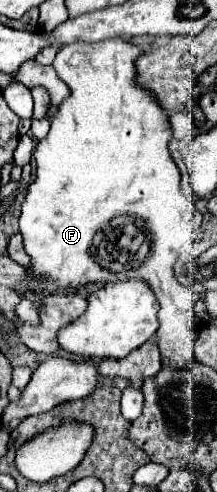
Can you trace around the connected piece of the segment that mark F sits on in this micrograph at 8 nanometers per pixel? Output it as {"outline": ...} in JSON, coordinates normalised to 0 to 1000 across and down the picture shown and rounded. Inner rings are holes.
{"outline":[[[521,75],[521,79],[484,79],[484,83],[447,83],[447,87],[373,87],[373,83],[355,83],[355,87],[300,91],[300,96],[272,104],[272,112],[263,112],[253,124],[244,124],[244,136],[253,136],[272,161],[281,161],[300,173],[327,177],[327,193],[281,205],[281,217],[263,222],[253,238],[235,242],[235,266],[226,266],[226,274],[217,274],[207,283],[189,283],[189,287],[171,291],[171,299],[161,299],[161,311],[152,311],[152,315],[161,315],[161,331],[171,331],[171,360],[161,360],[161,368],[124,380],[124,404],[115,404],[106,425],[97,425],[88,461],[97,461],[97,478],[106,478],[106,486],[115,486],[115,510],[124,510],[124,514],[143,518],[143,526],[152,526],[152,535],[143,535],[143,555],[152,555],[161,563],[207,563],[207,583],[134,583],[134,587],[161,591],[161,596],[198,596],[198,600],[217,600],[217,596],[272,596],[300,579],[392,579],[392,575],[456,575],[456,571],[475,571],[475,575],[502,575],[502,571],[512,571],[512,575],[521,575],[521,571],[576,571],[576,567],[668,567],[677,575],[696,575],[696,583],[714,587],[705,596],[733,604],[733,620],[742,620],[742,628],[733,628],[733,657],[742,657],[742,661],[733,661],[733,669],[724,669],[724,701],[733,701],[733,709],[742,709],[742,734],[751,734],[751,742],[770,742],[770,746],[788,746],[788,750],[853,750],[853,746],[880,746],[889,734],[899,734],[899,730],[889,730],[889,693],[899,693],[908,661],[871,648],[871,632],[889,632],[889,620],[899,620],[899,612],[908,612],[917,604],[908,604],[871,583],[834,583],[834,579],[816,575],[816,567],[806,567],[806,559],[797,559],[797,539],[806,539],[806,530],[816,530],[816,522],[825,522],[825,510],[834,510],[853,486],[880,486],[880,478],[889,478],[889,470],[899,470],[899,433],[908,433],[908,421],[899,421],[889,404],[862,404],[862,400],[834,392],[834,376],[825,376],[834,352],[825,352],[806,327],[797,327],[788,315],[779,315],[779,299],[770,299],[770,295],[779,295],[779,283],[797,278],[797,262],[788,262],[770,226],[724,209],[724,201],[705,201],[705,193],[687,193],[687,185],[668,185],[668,177],[650,177],[650,173],[631,169],[622,124],[631,124],[641,116],[650,116],[650,100],[641,100],[631,91],[613,91],[604,83],[567,79],[567,75]],[[548,437],[631,437],[631,441],[650,441],[650,445],[668,449],[677,465],[696,470],[696,510],[687,510],[677,526],[668,526],[641,543],[493,543],[493,535],[465,539],[465,526],[438,526],[438,518],[429,518],[429,510],[419,510],[419,502],[429,502],[429,478],[456,474],[456,470],[475,470],[475,465],[502,457],[502,449],[530,445],[530,441],[548,441]]]}

